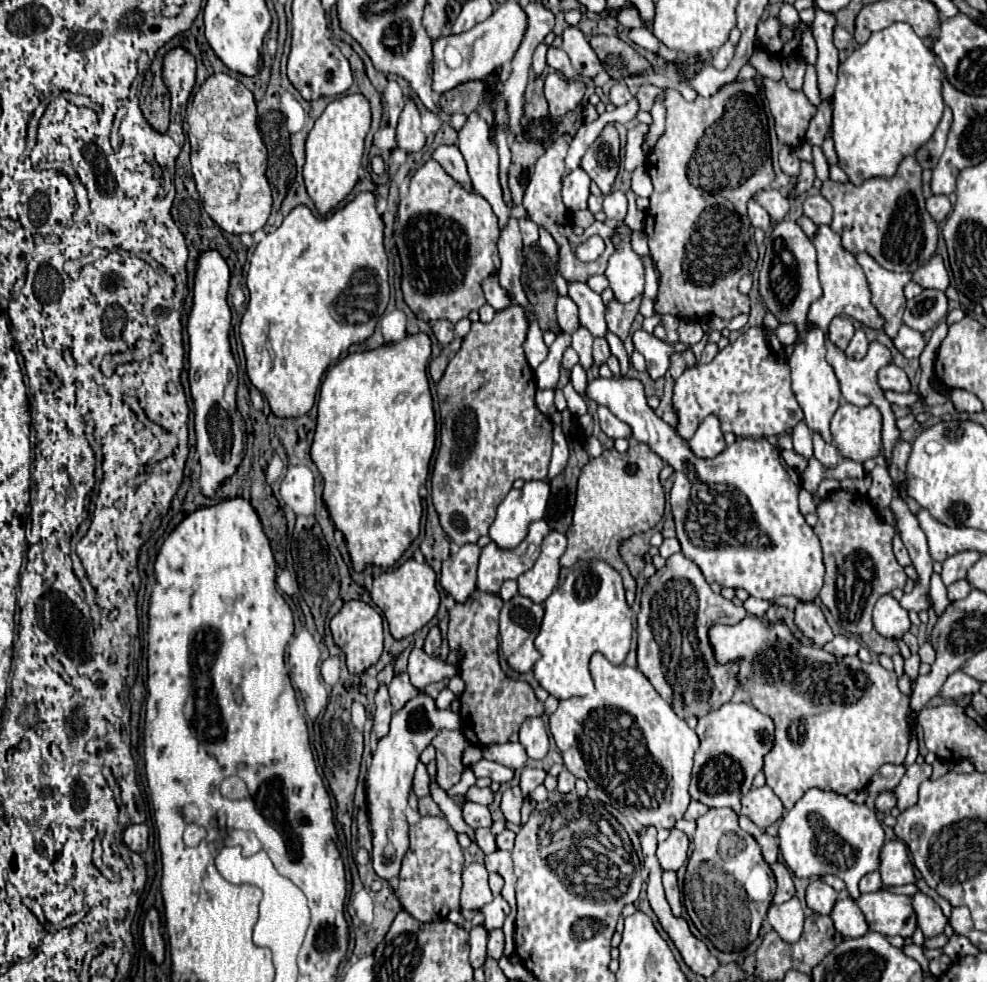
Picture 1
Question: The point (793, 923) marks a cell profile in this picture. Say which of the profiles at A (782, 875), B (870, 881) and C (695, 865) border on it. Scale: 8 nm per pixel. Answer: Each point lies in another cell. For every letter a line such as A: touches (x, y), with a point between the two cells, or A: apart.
A: touches (783, 902)
B: apart
C: touches (766, 913)

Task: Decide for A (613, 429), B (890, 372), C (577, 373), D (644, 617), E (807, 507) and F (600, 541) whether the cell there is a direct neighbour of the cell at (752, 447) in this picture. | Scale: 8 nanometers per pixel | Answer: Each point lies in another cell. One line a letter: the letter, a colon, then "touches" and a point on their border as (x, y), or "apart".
A: touches (618, 418)
B: apart
C: touches (586, 388)
D: touches (697, 566)
E: touches (798, 503)
F: touches (649, 448)

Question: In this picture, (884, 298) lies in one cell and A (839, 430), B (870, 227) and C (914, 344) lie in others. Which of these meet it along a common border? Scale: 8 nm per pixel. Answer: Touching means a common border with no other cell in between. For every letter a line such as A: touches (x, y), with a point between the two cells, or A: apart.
A: apart
B: touches (881, 265)
C: touches (897, 331)

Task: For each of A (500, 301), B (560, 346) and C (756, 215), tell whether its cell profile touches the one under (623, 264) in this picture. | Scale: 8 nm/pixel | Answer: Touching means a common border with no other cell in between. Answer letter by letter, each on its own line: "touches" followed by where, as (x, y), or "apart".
A: apart
B: apart
C: apart

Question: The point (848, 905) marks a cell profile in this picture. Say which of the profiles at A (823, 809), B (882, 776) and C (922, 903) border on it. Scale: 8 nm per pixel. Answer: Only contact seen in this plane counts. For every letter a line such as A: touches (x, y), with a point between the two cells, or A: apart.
A: touches (850, 896)
B: apart
C: apart

